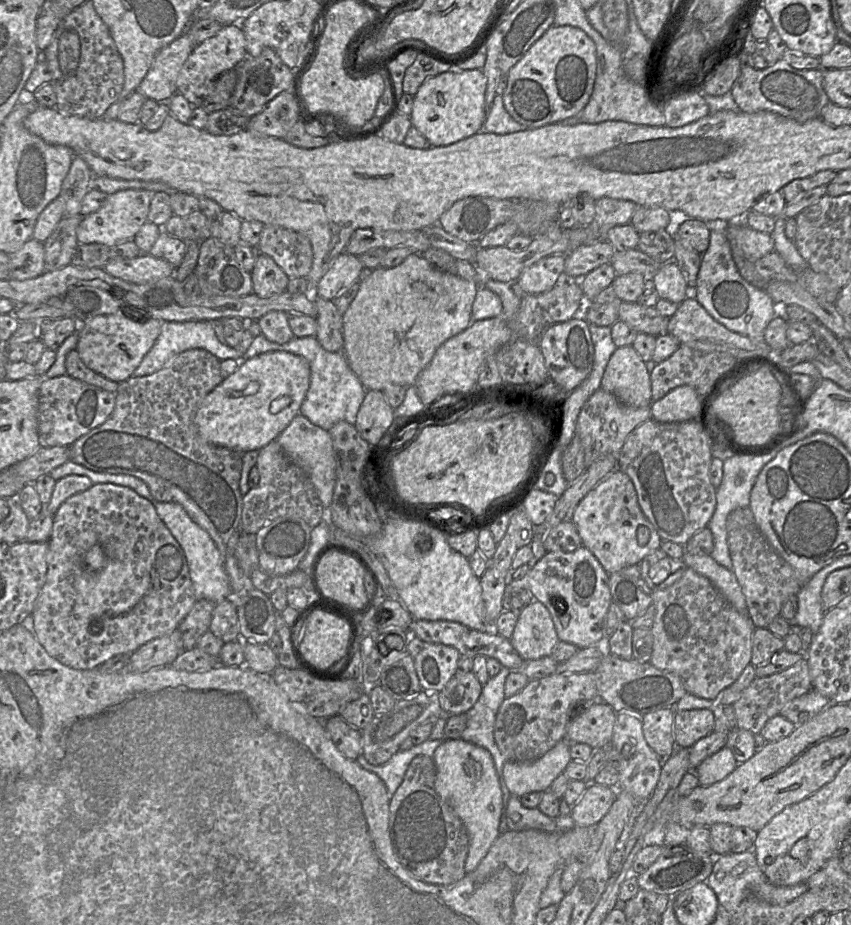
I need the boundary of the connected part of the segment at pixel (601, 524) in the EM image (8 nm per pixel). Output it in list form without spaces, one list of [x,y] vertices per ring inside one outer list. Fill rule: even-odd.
[[[620,469],[610,472],[578,503],[572,522],[582,546],[592,552],[608,574],[638,565],[645,556],[659,549],[662,542],[639,506],[633,482]]]

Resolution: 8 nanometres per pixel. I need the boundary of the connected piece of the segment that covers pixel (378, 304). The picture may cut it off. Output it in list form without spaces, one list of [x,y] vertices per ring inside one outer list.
[[[412,253],[393,268],[366,271],[355,298],[343,314],[343,355],[366,390],[382,391],[387,385],[413,386],[436,350],[471,324],[471,310],[479,284],[437,269],[421,254]]]

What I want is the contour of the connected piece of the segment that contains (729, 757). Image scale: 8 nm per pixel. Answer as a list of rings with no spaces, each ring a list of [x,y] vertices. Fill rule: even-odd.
[[[723,747],[718,752],[708,756],[695,769],[699,784],[710,786],[722,781],[737,767],[733,752],[728,747]]]

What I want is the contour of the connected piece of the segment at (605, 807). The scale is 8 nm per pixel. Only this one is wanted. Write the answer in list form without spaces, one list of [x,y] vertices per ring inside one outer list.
[[[589,783],[586,790],[571,808],[570,815],[577,826],[596,826],[608,812],[617,796],[612,787]]]

